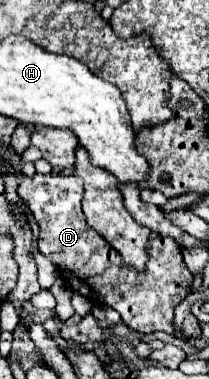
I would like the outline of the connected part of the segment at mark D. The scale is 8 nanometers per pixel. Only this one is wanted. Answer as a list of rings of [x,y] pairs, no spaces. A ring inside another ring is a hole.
[[[55,172],[35,174],[31,178],[17,174],[17,178],[17,194],[29,204],[29,210],[33,212],[41,228],[39,250],[59,268],[59,276],[73,292],[91,298],[91,302],[117,310],[121,314],[121,320],[135,332],[151,334],[163,330],[179,338],[183,336],[173,324],[173,312],[191,292],[193,274],[187,270],[181,248],[173,238],[151,238],[151,250],[145,270],[137,272],[133,266],[127,266],[123,262],[117,250],[113,250],[95,230],[87,226],[81,210],[81,178],[59,176]]]

